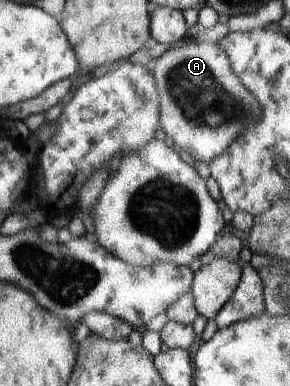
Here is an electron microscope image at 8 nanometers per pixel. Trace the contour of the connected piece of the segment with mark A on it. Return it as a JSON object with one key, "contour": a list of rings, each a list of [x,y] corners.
{"contour":[[[184,41],[157,57],[155,63],[152,73],[160,98],[161,128],[167,136],[167,142],[189,161],[199,160],[209,164],[241,131],[262,118],[261,103],[240,83],[229,57],[218,44]]]}

